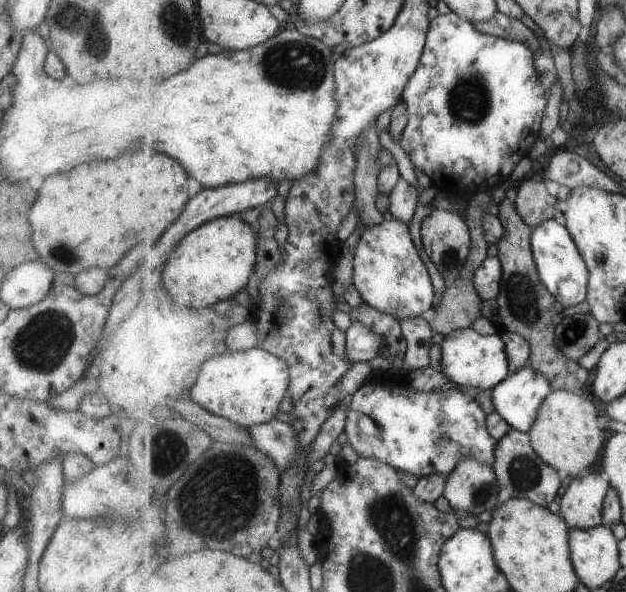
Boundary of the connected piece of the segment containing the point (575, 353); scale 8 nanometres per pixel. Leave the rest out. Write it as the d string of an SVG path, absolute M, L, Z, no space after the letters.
M591 311L563 317L556 328L556 345L567 358L583 358L601 340L599 323Z

